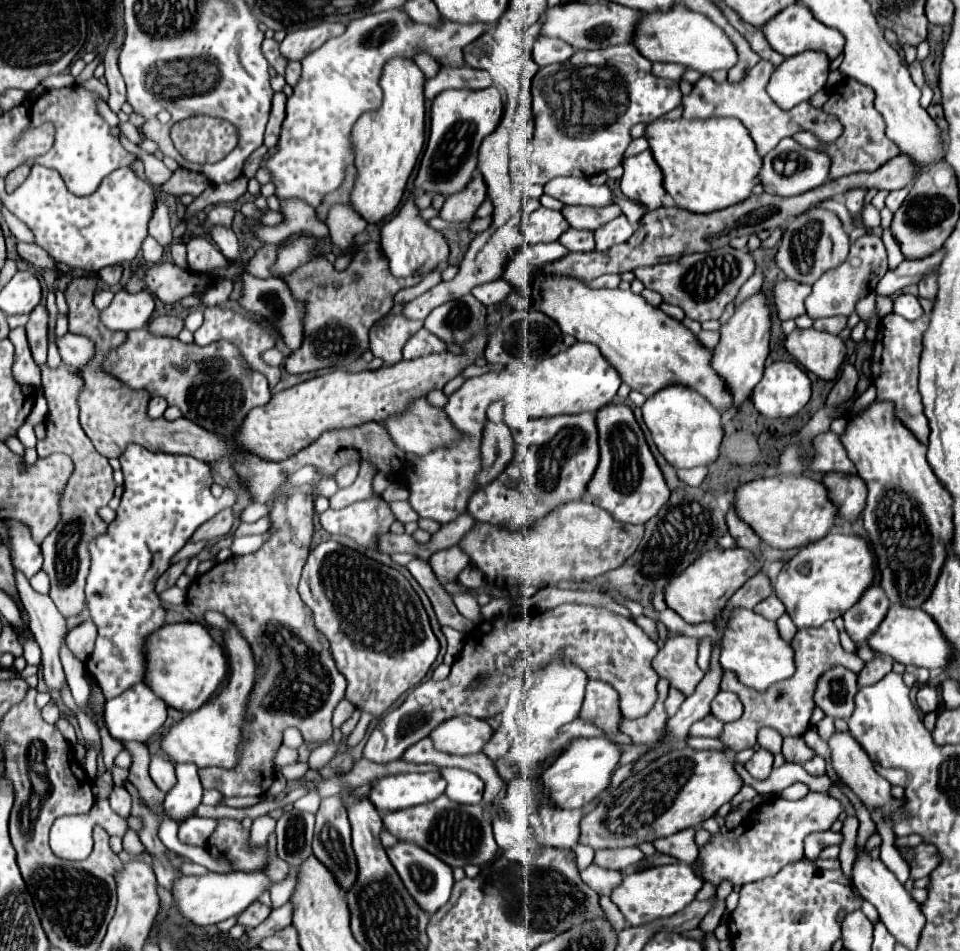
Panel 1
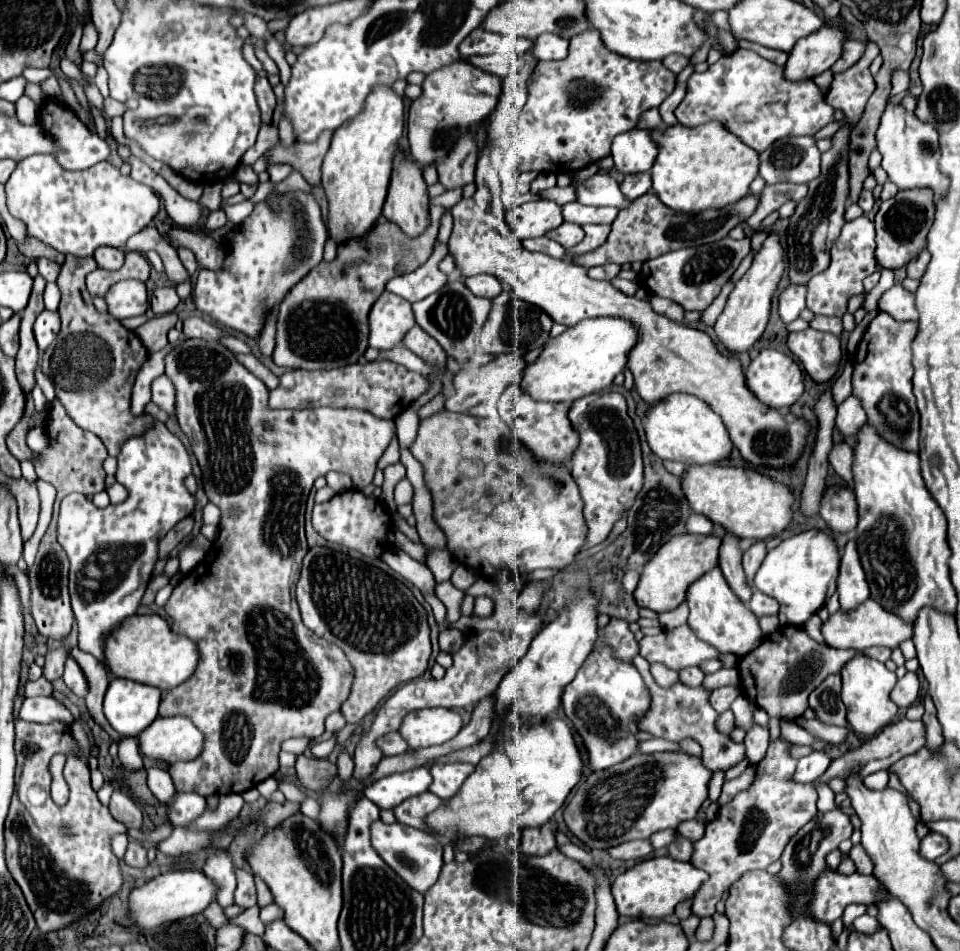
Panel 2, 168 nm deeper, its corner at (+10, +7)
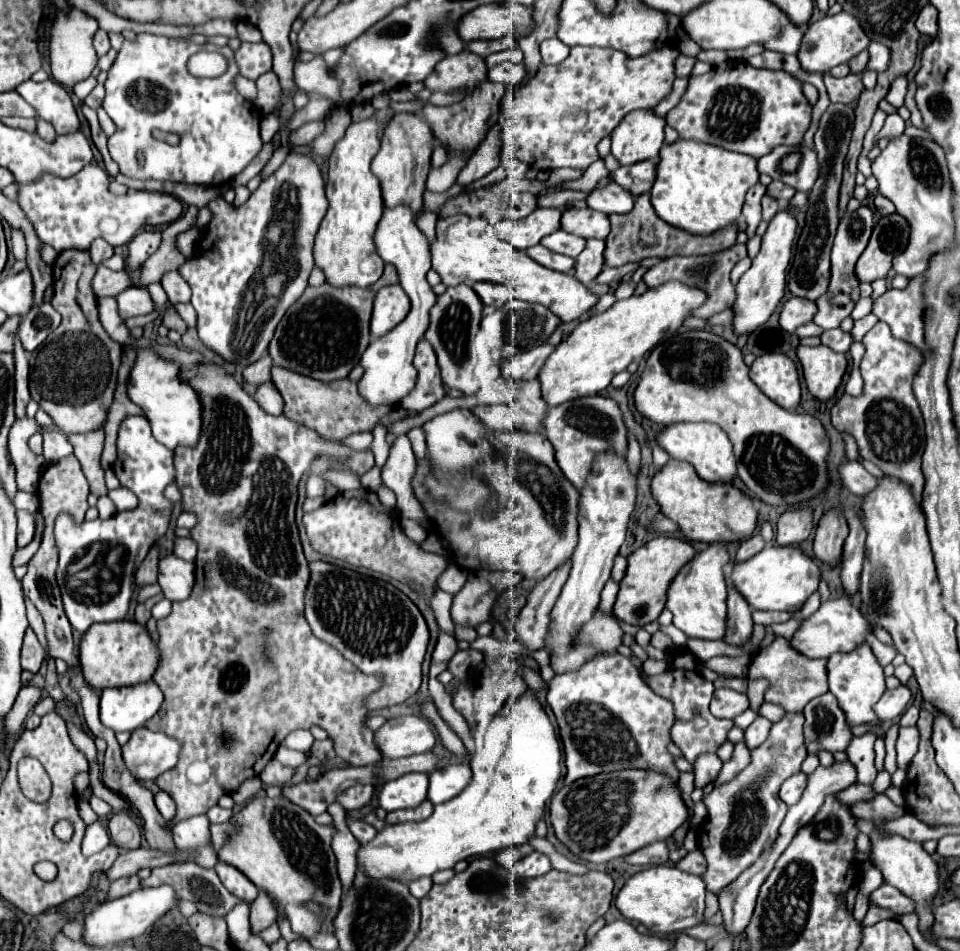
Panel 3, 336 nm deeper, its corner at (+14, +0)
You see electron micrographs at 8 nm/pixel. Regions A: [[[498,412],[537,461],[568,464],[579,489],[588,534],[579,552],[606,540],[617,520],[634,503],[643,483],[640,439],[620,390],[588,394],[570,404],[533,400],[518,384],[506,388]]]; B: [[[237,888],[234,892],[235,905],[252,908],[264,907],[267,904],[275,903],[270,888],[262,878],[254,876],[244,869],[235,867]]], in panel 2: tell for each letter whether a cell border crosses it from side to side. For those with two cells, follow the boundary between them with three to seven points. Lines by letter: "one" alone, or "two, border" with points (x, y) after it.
A: two, border (571, 405), (567, 412), (567, 417), (575, 430), (578, 441), (568, 463)
B: two, border (255, 877), (254, 884), (257, 904)

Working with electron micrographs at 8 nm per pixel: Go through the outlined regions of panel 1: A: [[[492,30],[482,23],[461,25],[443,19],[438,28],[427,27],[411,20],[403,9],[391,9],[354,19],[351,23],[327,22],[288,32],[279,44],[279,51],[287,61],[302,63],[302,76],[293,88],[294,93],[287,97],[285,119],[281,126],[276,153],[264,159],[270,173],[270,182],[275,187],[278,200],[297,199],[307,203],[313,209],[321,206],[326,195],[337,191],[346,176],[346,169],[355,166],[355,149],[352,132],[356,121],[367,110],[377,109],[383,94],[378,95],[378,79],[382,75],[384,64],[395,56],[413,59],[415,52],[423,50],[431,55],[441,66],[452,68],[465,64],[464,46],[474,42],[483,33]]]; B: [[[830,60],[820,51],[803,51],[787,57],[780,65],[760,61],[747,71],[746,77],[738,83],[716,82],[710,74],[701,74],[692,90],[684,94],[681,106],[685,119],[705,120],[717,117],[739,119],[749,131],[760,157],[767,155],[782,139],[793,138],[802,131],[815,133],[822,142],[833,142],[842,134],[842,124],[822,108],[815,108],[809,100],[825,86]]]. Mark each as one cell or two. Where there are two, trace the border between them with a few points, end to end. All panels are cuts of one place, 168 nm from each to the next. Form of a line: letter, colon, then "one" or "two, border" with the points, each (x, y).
A: two, border (346, 25), (342, 32), (328, 38), (300, 61)
B: two, border (775, 66), (765, 87), (771, 99), (784, 109), (808, 101)

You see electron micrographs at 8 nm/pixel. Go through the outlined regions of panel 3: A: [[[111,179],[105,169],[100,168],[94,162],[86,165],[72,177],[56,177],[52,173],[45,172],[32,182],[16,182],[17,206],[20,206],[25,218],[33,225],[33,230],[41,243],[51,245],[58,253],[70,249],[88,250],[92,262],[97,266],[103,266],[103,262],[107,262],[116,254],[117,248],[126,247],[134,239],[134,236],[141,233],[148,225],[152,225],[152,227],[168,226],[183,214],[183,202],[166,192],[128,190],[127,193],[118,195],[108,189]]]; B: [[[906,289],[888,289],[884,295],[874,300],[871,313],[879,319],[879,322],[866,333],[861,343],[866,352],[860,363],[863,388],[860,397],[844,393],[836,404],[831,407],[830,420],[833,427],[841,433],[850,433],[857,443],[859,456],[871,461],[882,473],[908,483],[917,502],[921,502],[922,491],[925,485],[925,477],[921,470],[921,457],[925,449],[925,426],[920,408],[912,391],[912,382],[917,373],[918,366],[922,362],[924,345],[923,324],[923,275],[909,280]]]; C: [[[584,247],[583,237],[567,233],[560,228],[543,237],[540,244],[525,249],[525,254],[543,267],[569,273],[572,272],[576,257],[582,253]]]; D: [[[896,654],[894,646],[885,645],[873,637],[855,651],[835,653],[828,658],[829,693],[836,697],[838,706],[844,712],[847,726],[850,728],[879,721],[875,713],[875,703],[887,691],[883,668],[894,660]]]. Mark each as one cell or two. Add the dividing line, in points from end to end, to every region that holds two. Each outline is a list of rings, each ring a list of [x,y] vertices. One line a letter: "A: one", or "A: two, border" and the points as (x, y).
A: two, border (86, 249), (97, 238), (107, 241), (115, 249)
B: two, border (879, 321), (882, 320), (896, 337), (911, 342), (921, 351)
C: two, border (540, 244), (553, 252), (566, 254), (575, 259)
D: two, border (868, 643), (872, 654), (883, 667)

